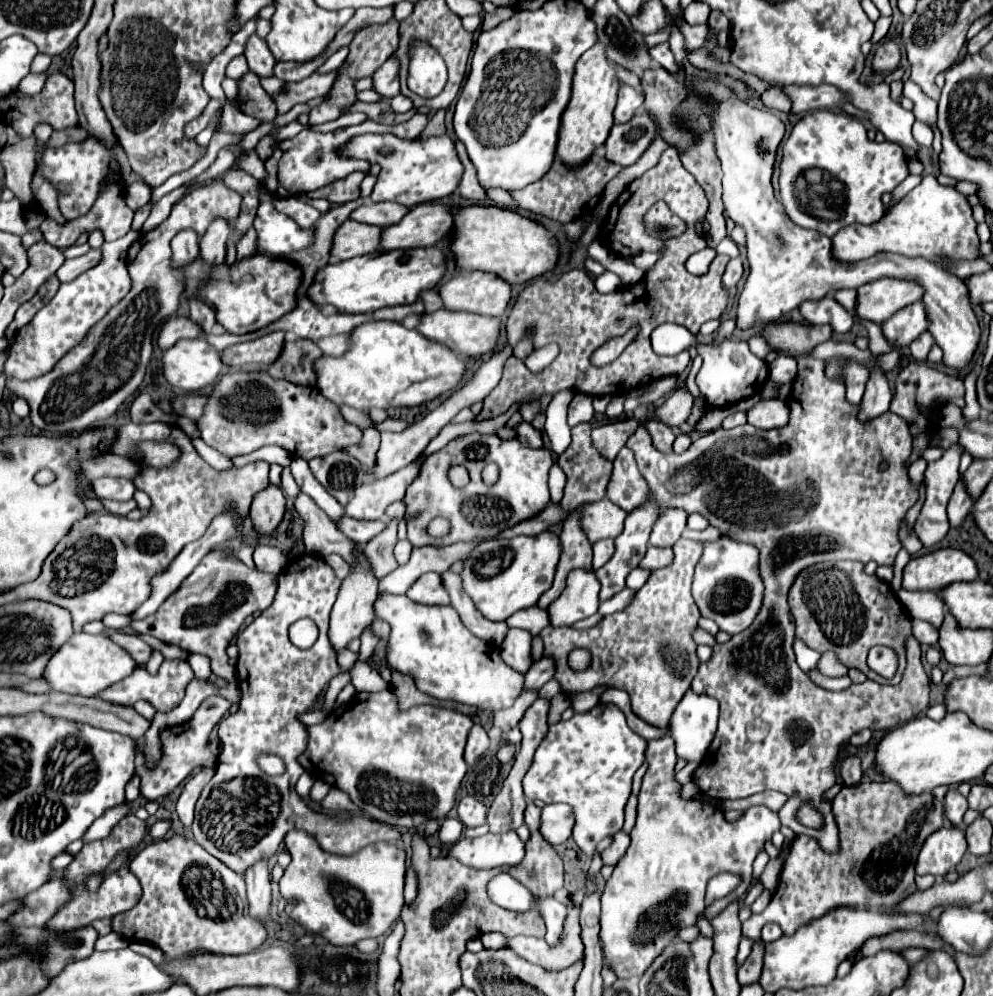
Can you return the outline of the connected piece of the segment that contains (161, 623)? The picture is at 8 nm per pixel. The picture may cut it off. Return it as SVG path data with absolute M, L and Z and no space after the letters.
M211 551L155 615L135 621L131 627L137 633L153 635L165 643L179 645L189 653L205 653L213 661L215 675L229 683L235 679L235 667L227 663L229 657L225 649L253 611L265 611L273 603L275 591L275 575L249 569L237 559L223 557L219 551Z

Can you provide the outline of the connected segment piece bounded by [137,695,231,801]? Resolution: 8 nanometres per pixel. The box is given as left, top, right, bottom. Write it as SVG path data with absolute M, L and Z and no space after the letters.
M211 695L207 697L199 709L195 711L195 715L181 725L173 725L161 731L161 743L163 743L163 759L161 763L153 769L147 771L143 767L143 753L141 753L141 741L139 741L139 751L137 751L137 775L141 777L141 793L145 799L155 801L167 793L171 793L181 781L185 781L193 769L203 769L203 767L213 767L215 765L215 757L209 749L209 733L211 729L225 717L225 713L229 711L231 701L221 697L221 695Z

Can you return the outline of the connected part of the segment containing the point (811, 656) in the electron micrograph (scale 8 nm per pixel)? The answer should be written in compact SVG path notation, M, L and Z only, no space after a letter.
M795 639L795 655L797 655L797 665L801 667L801 671L805 671L805 673L819 671L821 655L817 651L805 647L805 643L801 643L799 639Z

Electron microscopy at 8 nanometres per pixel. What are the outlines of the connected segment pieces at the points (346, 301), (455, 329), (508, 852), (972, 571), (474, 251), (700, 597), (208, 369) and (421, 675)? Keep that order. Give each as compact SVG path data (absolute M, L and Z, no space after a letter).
M409 249L409 251L379 251L373 255L353 257L325 265L309 289L309 297L317 303L331 303L341 313L369 313L381 307L415 303L421 291L433 289L447 271L447 259L441 249Z
M439 309L435 313L425 313L417 331L421 335L425 335L427 339L441 341L441 343L453 347L453 351L457 351L463 357L477 359L477 357L483 357L483 355L493 353L497 349L501 325L495 317L483 317L483 315L475 315L475 313L465 313L465 311L457 313L457 311L449 311L449 309Z
M505 831L497 835L487 833L475 839L461 837L451 847L451 857L453 855L461 863L477 869L517 865L525 857L525 843L519 839L515 831Z
M939 549L923 557L913 557L903 569L903 589L907 591L941 591L951 583L977 579L977 567L973 559L959 549Z
M467 205L455 213L453 253L461 269L491 271L511 285L523 285L531 279L553 271L559 259L559 241L555 235L537 221L519 215L513 209L495 205Z
M719 537L717 541L703 545L703 555L693 577L693 599L701 611L701 617L713 619L721 631L737 635L757 617L763 603L763 589L757 547L731 537Z
M205 337L181 339L161 357L165 379L181 391L201 391L217 385L223 373L221 353Z
M385 595L385 599L375 605L375 613L391 625L387 655L389 665L405 675L411 675L419 691L437 699L455 699L467 705L475 705L485 711L499 711L511 707L519 697L523 675L509 667L505 661L501 661L499 651L491 643L477 639L461 623L457 611L451 605L417 605L405 595Z

